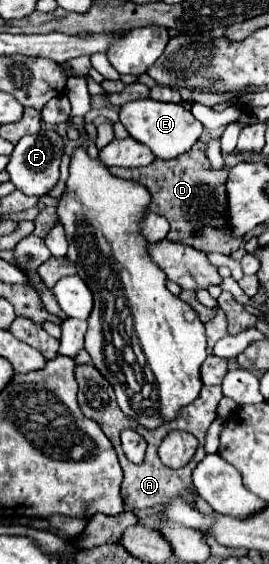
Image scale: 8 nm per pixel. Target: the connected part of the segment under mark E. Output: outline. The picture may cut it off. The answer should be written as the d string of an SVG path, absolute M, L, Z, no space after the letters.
M151 98L133 100L133 102L123 104L119 110L119 120L127 128L131 138L145 144L155 154L155 158L163 158L163 160L175 158L175 156L191 150L191 146L199 140L201 132L205 130L203 124L181 104L157 102Z

